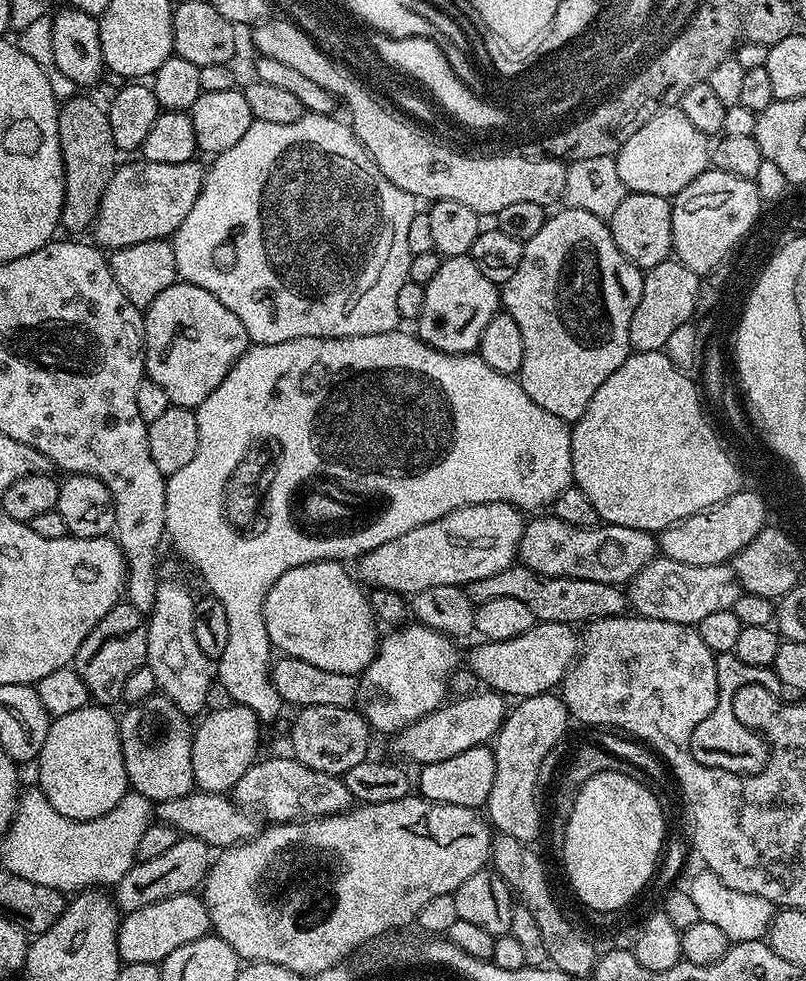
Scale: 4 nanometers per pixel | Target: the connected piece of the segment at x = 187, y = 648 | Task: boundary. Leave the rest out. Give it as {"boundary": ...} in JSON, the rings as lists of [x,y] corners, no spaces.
{"boundary":[[[161,579],[156,586],[154,610],[146,620],[146,666],[154,670],[157,689],[186,714],[203,713],[209,707],[214,687],[214,662],[206,654],[202,654],[202,649],[194,638],[195,605],[194,596],[188,593],[188,588],[182,581]]]}

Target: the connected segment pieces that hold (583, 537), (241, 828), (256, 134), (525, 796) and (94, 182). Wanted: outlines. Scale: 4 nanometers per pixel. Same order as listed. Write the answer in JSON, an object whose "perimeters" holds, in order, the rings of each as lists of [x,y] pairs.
{"perimeters":[[[[540,514],[532,519],[524,525],[518,560],[525,568],[543,576],[582,578],[624,586],[658,556],[657,537],[637,528],[603,522],[594,528],[579,528],[551,514]]],[[[193,790],[182,798],[159,801],[154,816],[161,824],[168,824],[181,837],[192,836],[212,850],[227,850],[246,840],[252,840],[262,830],[262,820],[257,813],[240,807],[235,800],[219,792]]],[[[308,112],[302,118],[285,124],[253,120],[250,130],[242,134],[242,139],[235,146],[230,146],[230,150],[219,153],[213,159],[216,161],[212,168],[210,164],[205,171],[204,185],[198,198],[194,198],[194,206],[190,206],[190,214],[186,214],[182,226],[178,226],[176,235],[171,237],[179,279],[194,286],[202,286],[202,290],[210,290],[210,294],[214,294],[214,298],[218,298],[226,310],[238,314],[252,344],[277,344],[290,342],[294,338],[346,338],[386,334],[397,331],[401,323],[398,290],[408,281],[410,262],[414,255],[411,244],[414,230],[410,226],[410,218],[418,215],[418,200],[386,179],[362,142],[358,142],[351,127],[343,119],[335,120],[334,117],[332,114],[323,116],[317,112]]],[[[552,692],[523,697],[517,704],[520,705],[513,712],[511,709],[505,715],[504,725],[494,737],[496,773],[486,805],[486,816],[497,833],[532,842],[540,832],[540,808],[536,805],[540,767],[548,752],[554,751],[556,743],[563,738],[570,725],[570,717],[563,699]]],[[[77,94],[59,105],[58,142],[64,167],[64,201],[60,228],[68,234],[84,234],[96,223],[102,194],[118,167],[118,150],[110,130],[107,111],[99,108],[88,94]]]]}

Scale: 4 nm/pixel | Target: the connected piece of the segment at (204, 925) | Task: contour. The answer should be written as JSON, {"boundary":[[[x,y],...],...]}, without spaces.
{"boundary":[[[199,895],[171,896],[157,904],[142,906],[142,910],[134,910],[121,919],[120,930],[116,934],[118,954],[124,964],[137,964],[138,962],[160,964],[174,950],[178,950],[178,946],[186,946],[186,942],[194,942],[198,938],[209,935],[209,932],[208,905]]]}

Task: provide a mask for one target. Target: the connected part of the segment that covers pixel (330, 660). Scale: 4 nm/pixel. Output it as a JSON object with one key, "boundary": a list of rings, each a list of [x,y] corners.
{"boundary":[[[319,560],[316,564],[303,564],[286,570],[286,574],[270,586],[270,594],[266,594],[264,599],[266,634],[270,634],[273,649],[285,657],[293,656],[302,662],[310,662],[310,666],[318,666],[318,670],[334,670],[334,674],[359,677],[376,657],[378,621],[372,615],[368,592],[358,583],[357,577],[353,573],[352,577],[344,568],[347,567],[338,560]]]}

